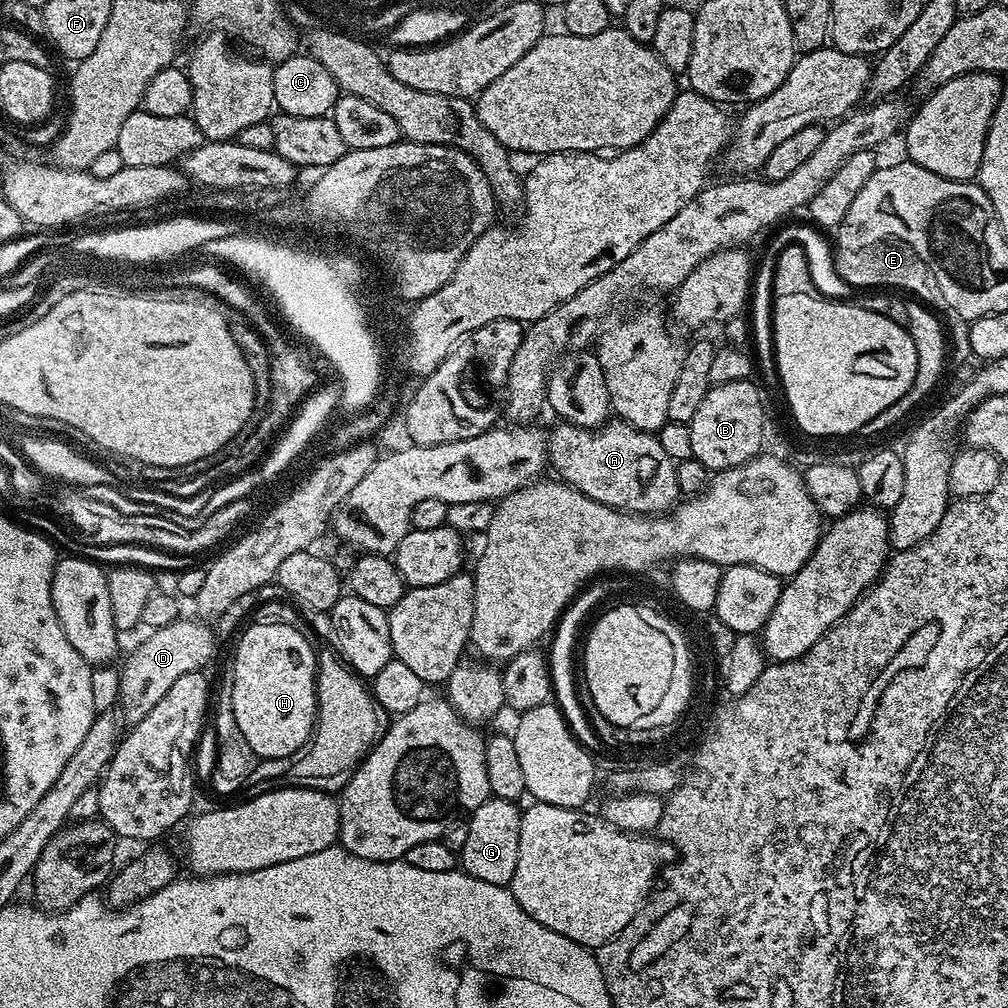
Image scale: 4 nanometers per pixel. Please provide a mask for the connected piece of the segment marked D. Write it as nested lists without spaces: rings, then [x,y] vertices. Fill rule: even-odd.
[[[179,618],[172,624],[162,626],[161,628],[151,629],[149,635],[125,658],[124,664],[119,665],[120,669],[120,696],[118,699],[119,707],[124,707],[122,716],[129,725],[136,724],[154,706],[158,706],[158,701],[166,695],[166,690],[182,678],[182,674],[199,672],[207,669],[207,664],[211,662],[212,655],[216,652],[218,641],[214,635],[213,629],[208,628],[207,623],[198,622],[195,624],[192,620]]]

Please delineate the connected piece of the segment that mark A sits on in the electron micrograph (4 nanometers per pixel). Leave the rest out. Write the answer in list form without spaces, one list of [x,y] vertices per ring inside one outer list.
[[[619,418],[609,419],[608,423],[601,424],[595,430],[563,422],[557,425],[550,432],[548,455],[551,467],[556,467],[555,475],[563,483],[577,488],[582,494],[586,494],[586,498],[594,498],[594,502],[602,502],[620,512],[635,512],[638,516],[664,514],[676,507],[682,496],[676,473],[677,461],[672,460],[666,450],[662,450],[659,435],[638,430]]]

